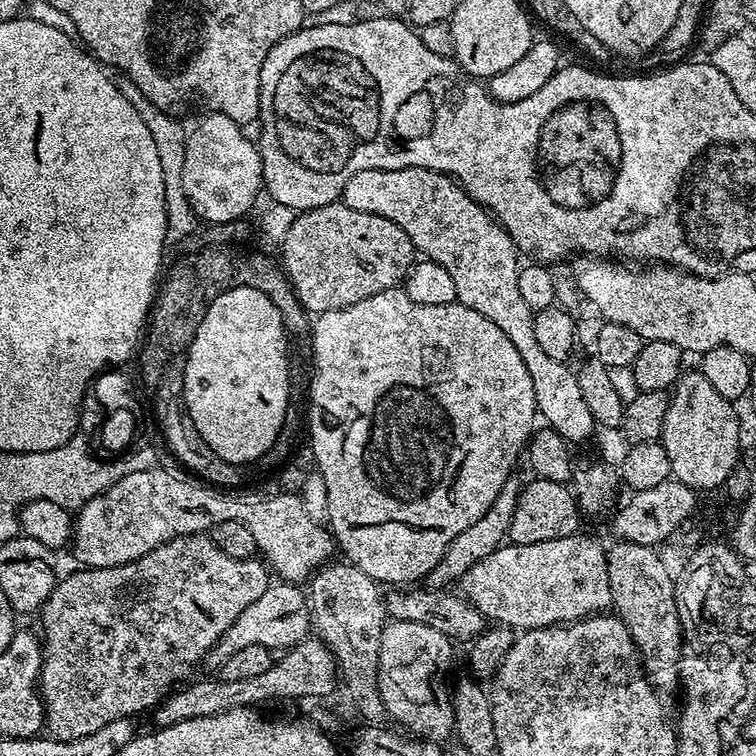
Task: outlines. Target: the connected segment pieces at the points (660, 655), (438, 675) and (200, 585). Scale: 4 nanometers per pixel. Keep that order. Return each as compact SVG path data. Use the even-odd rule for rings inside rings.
M615 541L615 545L607 549L607 574L610 581L610 592L613 609L628 628L640 655L641 665L652 687L661 693L677 691L680 683L680 619L676 605L676 586L674 576L668 573L666 565L660 561L656 550L649 545L630 543L628 541Z
M389 621L380 642L378 688L387 715L402 724L411 735L432 743L447 743L453 735L452 684L448 676L452 668L453 641L428 625L412 621Z
M197 534L194 536L179 536L174 538L170 542L166 542L162 546L158 546L154 550L150 550L150 554L146 554L142 558L138 558L134 562L126 562L125 564L119 564L113 568L85 568L81 567L80 572L72 572L68 577L57 579L56 589L50 594L50 598L45 602L44 607L40 609L38 613L38 619L40 624L44 627L42 631L42 647L44 649L44 657L42 658L42 670L40 671L39 686L40 697L44 699L44 722L49 732L55 739L58 740L77 740L78 738L86 738L86 734L94 734L94 730L102 730L102 726L106 726L106 722L114 722L118 718L126 718L131 716L133 718L139 717L139 712L147 713L149 710L156 707L169 692L173 691L185 679L184 675L191 670L195 664L199 665L203 661L204 657L208 655L208 652L218 642L218 638L222 638L222 634L226 634L226 630L230 630L230 624L238 618L238 614L242 614L242 610L246 610L246 606L250 606L250 602L255 602L256 599L262 598L262 594L268 589L270 583L270 572L266 567L265 561L260 558L253 558L250 560L239 560L238 558L230 558L230 554L222 554L222 550L218 550L218 546L214 546L214 542L211 538L204 534Z

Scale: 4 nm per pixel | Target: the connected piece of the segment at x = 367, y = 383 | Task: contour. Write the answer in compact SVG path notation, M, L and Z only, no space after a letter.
M397 286L390 290L382 290L382 294L362 298L362 302L354 302L354 306L319 313L315 320L316 325L312 328L312 360L316 363L316 372L314 368L310 376L310 403L306 408L306 432L312 435L312 456L316 459L315 467L322 474L322 478L326 478L326 494L330 498L330 531L339 551L341 548L348 555L345 556L347 563L356 565L358 570L364 571L372 580L381 585L408 586L413 583L411 580L418 580L414 582L423 581L428 573L434 570L434 566L438 566L438 562L446 554L446 550L454 542L454 538L458 538L458 534L462 534L462 530L470 530L470 526L474 526L474 522L478 522L478 518L482 518L482 514L486 514L486 510L490 510L494 498L498 498L498 494L504 488L504 483L513 475L512 467L515 466L516 459L519 456L521 459L522 453L527 449L528 442L532 439L532 433L538 424L534 382L530 382L530 374L522 363L518 350L510 343L510 338L506 338L506 334L502 334L502 330L498 330L498 326L494 326L494 322L490 322L490 318L482 318L482 314L478 314L478 310L470 310L470 306L459 302L443 304L442 306L426 306L422 302L414 302L409 298L403 287Z

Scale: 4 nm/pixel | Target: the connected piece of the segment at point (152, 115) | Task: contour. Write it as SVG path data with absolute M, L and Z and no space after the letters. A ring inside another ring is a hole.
M121 75L116 80L118 90L124 93L124 97L130 102L130 106L134 106L138 110L138 114L146 122L146 126L150 130L150 134L154 138L154 146L158 146L158 159L162 162L162 170L164 171L164 185L166 186L166 210L168 211L168 240L174 242L174 240L180 240L184 242L189 239L188 236L195 230L196 224L198 225L198 217L195 209L192 207L192 202L188 200L186 191L182 188L182 164L184 156L184 148L187 146L187 140L189 133L186 128L183 128L178 121L175 120L175 115L169 114L163 108L155 108L150 101L146 98L146 94L142 94L142 90L138 90L138 86L130 79L130 77Z

